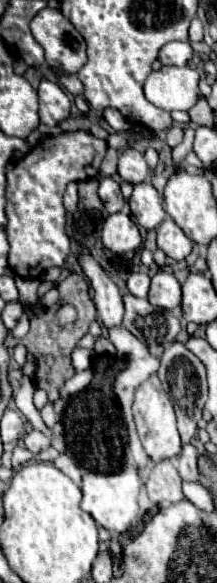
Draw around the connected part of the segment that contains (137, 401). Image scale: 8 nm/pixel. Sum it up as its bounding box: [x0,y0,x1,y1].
[134,375,182,461]

